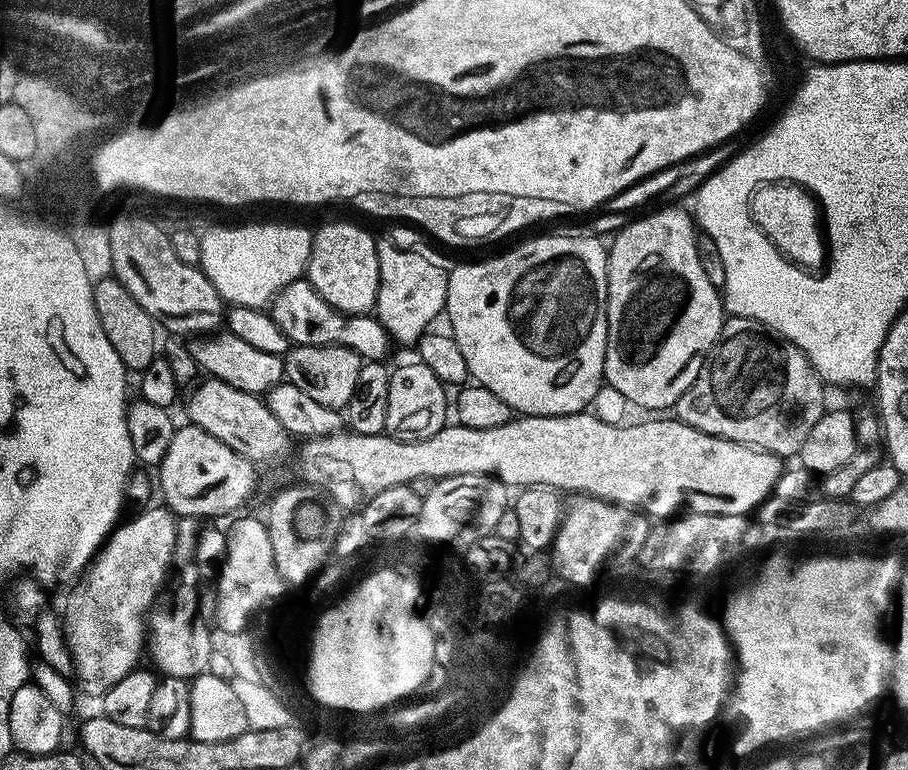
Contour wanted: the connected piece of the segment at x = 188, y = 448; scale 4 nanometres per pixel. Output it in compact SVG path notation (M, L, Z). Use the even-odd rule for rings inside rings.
M185 423L183 427L177 427L173 431L170 446L167 447L166 454L158 465L158 472L160 472L158 494L160 490L160 496L165 500L161 501L177 517L194 516L205 518L204 516L228 515L228 517L231 517L233 514L239 513L243 509L240 507L251 498L252 491L256 488L257 465L246 459L242 454L230 450L230 446L226 446L226 442L218 442L218 438L206 434L206 430L202 430L190 423Z

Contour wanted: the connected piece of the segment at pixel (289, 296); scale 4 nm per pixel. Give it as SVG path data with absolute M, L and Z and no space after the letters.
M306 278L290 282L273 298L270 315L292 346L342 346L354 350L365 361L383 361L390 345L388 331L375 315L347 316L334 310L334 306L330 306L330 302L326 302Z

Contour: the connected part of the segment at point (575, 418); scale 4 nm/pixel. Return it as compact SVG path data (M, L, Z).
M585 410L583 412L575 412L574 414L570 414L569 416L525 416L523 414L517 415L510 422L506 422L502 426L494 426L490 430L470 430L470 426L462 426L461 424L452 422L449 423L442 430L438 430L438 434L434 434L430 438L422 438L421 440L395 440L393 436L387 434L381 434L379 436L367 436L366 434L358 434L357 432L351 430L341 430L339 432L335 432L334 434L330 434L329 436L319 436L318 438L314 438L313 440L303 441L299 446L300 453L296 456L296 472L301 481L303 483L314 487L319 488L323 495L327 496L329 500L332 501L333 504L339 506L344 510L360 510L363 509L363 506L366 502L370 502L370 498L374 498L374 494L382 494L382 490L390 490L390 486L398 486L399 484L410 484L414 478L430 478L431 480L445 480L448 476L461 476L462 474L478 474L479 476L494 476L497 480L501 480L503 484L506 486L513 486L512 484L520 484L516 486L543 486L545 488L554 488L559 490L564 494L579 494L582 496L596 496L600 500L605 500L606 502L610 502L611 504L620 504L623 508L631 508L635 511L644 513L645 516L649 518L655 518L655 516L668 516L664 518L672 518L677 514L702 514L702 515L742 515L747 516L749 514L755 513L756 507L761 504L762 501L765 500L766 497L773 495L776 490L776 483L778 482L778 478L784 473L786 464L783 459L779 456L775 456L772 452L764 452L760 448L751 448L749 444L739 444L738 442L734 442L733 440L727 440L726 438L718 438L717 436L711 436L710 434L706 434L702 430L698 430L694 426L686 426L680 420L675 418L669 418L669 420L644 420L641 424L607 424L604 420L599 420L596 416L591 416L591 411Z

